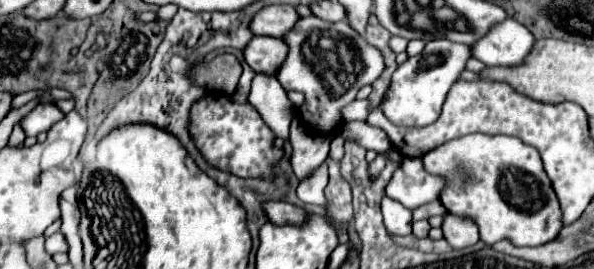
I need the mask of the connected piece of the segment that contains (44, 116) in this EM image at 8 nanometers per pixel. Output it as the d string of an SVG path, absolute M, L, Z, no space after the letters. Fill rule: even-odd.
M40 102L26 118L20 120L20 126L26 136L38 136L40 132L48 132L62 118L64 118L64 112L56 104Z

